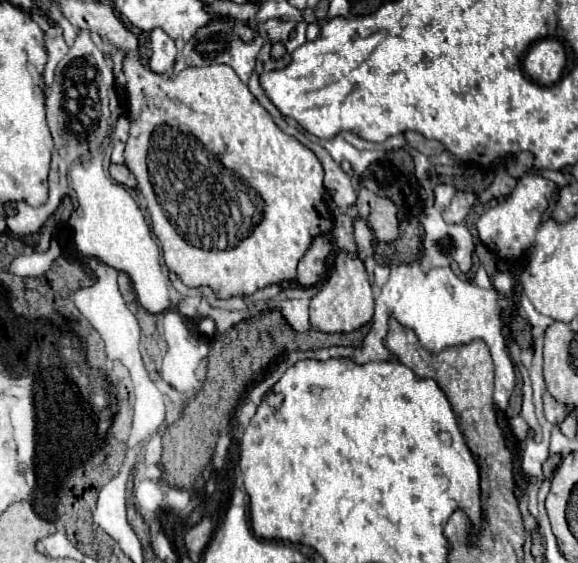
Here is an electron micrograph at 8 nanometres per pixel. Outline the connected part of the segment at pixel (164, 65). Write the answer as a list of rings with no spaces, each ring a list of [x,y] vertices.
[[[153,29],[149,35],[151,41],[151,57],[149,57],[149,69],[153,73],[165,73],[167,69],[173,67],[177,47],[173,39],[163,31],[163,29]]]

